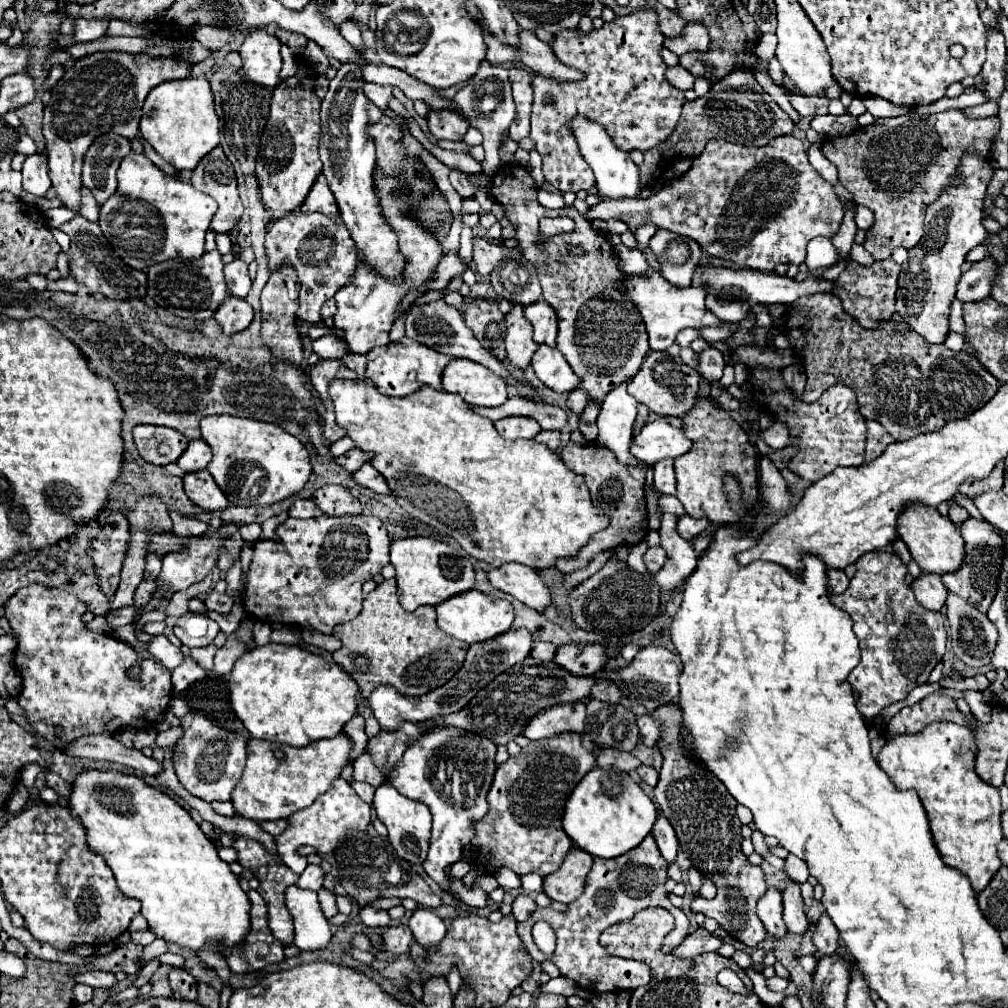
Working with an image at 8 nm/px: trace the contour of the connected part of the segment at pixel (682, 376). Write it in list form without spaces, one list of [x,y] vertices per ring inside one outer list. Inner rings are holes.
[[[649,352],[639,374],[627,386],[629,394],[637,398],[637,402],[645,404],[651,412],[661,416],[677,416],[683,418],[695,404],[699,392],[699,374],[695,368],[683,364],[679,358],[671,358],[667,352]]]

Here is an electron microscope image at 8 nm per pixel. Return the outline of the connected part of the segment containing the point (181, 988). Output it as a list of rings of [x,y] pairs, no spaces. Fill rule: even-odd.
[[[171,968],[169,984],[171,984],[177,998],[197,1000],[197,980],[189,972],[185,972],[181,968]]]

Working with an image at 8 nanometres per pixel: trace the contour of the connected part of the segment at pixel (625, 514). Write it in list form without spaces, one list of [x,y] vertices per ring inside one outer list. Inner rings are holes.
[[[567,442],[565,448],[561,450],[561,460],[565,462],[567,468],[571,468],[573,472],[577,472],[585,478],[593,504],[611,518],[611,524],[603,532],[597,532],[589,540],[589,544],[579,550],[579,554],[575,558],[557,560],[557,568],[563,574],[585,568],[589,564],[589,560],[603,550],[611,550],[617,546],[633,546],[633,544],[639,544],[647,536],[647,504],[645,504],[643,484],[645,484],[649,464],[621,466],[621,462],[617,462],[617,456],[611,450],[605,450],[605,446],[601,446],[599,442],[589,442],[589,444]]]

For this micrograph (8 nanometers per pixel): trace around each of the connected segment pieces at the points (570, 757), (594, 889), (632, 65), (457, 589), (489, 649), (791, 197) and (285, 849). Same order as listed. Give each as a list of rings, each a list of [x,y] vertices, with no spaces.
[[[565,732],[547,740],[529,742],[525,750],[511,756],[495,772],[489,790],[489,814],[477,822],[473,846],[479,848],[479,862],[487,872],[503,866],[515,874],[537,872],[547,876],[561,866],[561,860],[571,850],[571,840],[561,828],[561,816],[571,790],[595,766],[595,754],[583,746],[583,738]]]
[[[649,834],[637,848],[629,850],[623,856],[617,856],[611,860],[595,858],[595,864],[585,878],[583,894],[575,902],[569,904],[567,912],[557,912],[553,908],[537,908],[529,920],[519,922],[517,932],[519,932],[521,940],[525,942],[531,958],[535,962],[545,962],[547,956],[537,948],[537,944],[533,942],[533,936],[531,936],[533,924],[539,920],[545,920],[553,926],[553,930],[557,934],[557,948],[551,956],[551,962],[559,968],[561,976],[573,980],[579,988],[593,990],[593,992],[635,990],[651,980],[649,966],[645,966],[645,962],[611,956],[599,944],[599,934],[605,928],[609,928],[611,924],[629,920],[643,908],[661,906],[661,908],[669,910],[675,918],[675,928],[665,936],[665,946],[679,946],[687,938],[689,920],[681,908],[675,908],[669,902],[667,890],[665,890],[665,880],[667,880],[667,862],[665,862],[665,858],[661,858],[655,838]]]
[[[637,8],[629,16],[619,16],[613,22],[605,22],[601,30],[591,30],[589,34],[579,34],[577,30],[561,30],[555,36],[553,52],[557,54],[557,58],[561,58],[561,62],[567,66],[579,68],[585,74],[585,80],[561,84],[561,82],[543,78],[539,74],[535,74],[535,78],[533,78],[535,102],[533,102],[533,112],[531,112],[531,140],[537,144],[537,152],[543,158],[545,180],[553,188],[557,188],[561,192],[579,192],[579,190],[589,190],[591,186],[595,186],[593,170],[587,166],[587,162],[579,154],[575,136],[571,134],[571,130],[567,126],[569,118],[573,118],[577,114],[583,114],[583,116],[599,122],[609,132],[609,136],[613,138],[617,148],[621,148],[625,152],[631,152],[631,150],[645,152],[645,150],[657,146],[659,142],[663,142],[673,132],[673,128],[681,116],[685,92],[673,88],[665,80],[667,64],[661,58],[663,40],[665,40],[665,36],[659,30],[659,16],[653,8]]]
[[[403,538],[391,544],[391,564],[397,570],[397,594],[399,602],[407,612],[417,610],[419,606],[437,606],[447,598],[453,598],[461,592],[467,592],[475,584],[475,572],[471,560],[459,556],[449,544],[433,538]]]
[[[511,628],[509,632],[497,636],[489,642],[471,644],[467,658],[463,662],[463,668],[445,686],[431,690],[429,694],[415,696],[415,698],[401,696],[391,686],[377,686],[377,690],[373,690],[373,694],[367,698],[367,706],[371,708],[371,714],[379,722],[381,730],[397,730],[397,726],[401,726],[401,722],[427,722],[429,718],[435,718],[441,714],[453,714],[457,710],[463,710],[463,706],[467,706],[471,702],[471,698],[481,688],[485,688],[495,676],[509,670],[513,664],[525,660],[531,652],[531,646],[533,646],[533,638],[531,638],[529,630]]]
[[[777,136],[761,148],[745,148],[741,144],[721,142],[721,138],[713,138],[693,160],[691,170],[675,178],[673,182],[667,182],[657,194],[645,200],[603,200],[591,210],[589,220],[621,218],[635,228],[639,228],[643,222],[655,222],[663,230],[673,230],[679,236],[695,240],[715,258],[731,260],[739,268],[773,272],[777,264],[803,264],[807,242],[817,236],[833,238],[843,222],[843,214],[843,206],[837,200],[833,186],[825,182],[823,176],[809,164],[803,142],[793,136]]]
[[[343,778],[333,780],[333,786],[321,794],[309,808],[299,810],[295,814],[289,816],[289,828],[285,828],[277,838],[275,838],[275,846],[277,846],[277,854],[281,856],[283,864],[289,866],[293,872],[299,874],[299,854],[297,848],[303,844],[315,846],[321,854],[329,854],[337,848],[339,840],[347,834],[347,830],[355,828],[355,830],[365,830],[371,822],[371,808],[369,804],[365,804],[355,790],[351,788],[351,784]]]

